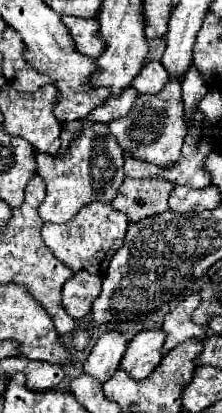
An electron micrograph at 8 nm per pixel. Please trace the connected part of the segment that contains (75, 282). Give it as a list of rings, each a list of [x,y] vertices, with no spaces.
[[[79,271],[63,287],[63,307],[73,319],[83,319],[91,311],[91,305],[99,293],[101,277]]]

